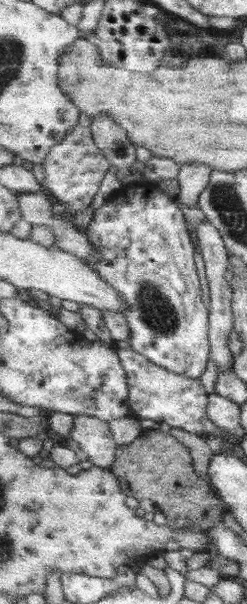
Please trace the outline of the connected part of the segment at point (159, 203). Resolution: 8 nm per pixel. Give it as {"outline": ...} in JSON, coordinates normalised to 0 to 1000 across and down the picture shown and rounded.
{"outline":[[[579,296],[498,305],[385,349],[356,384],[368,401],[401,412],[401,430],[381,447],[518,500],[506,525],[534,550],[530,576],[680,614],[798,629],[818,624],[854,591],[854,566],[842,561],[850,513],[818,498],[785,406],[769,399],[753,363],[737,346],[704,336],[704,328],[640,301]]]}

